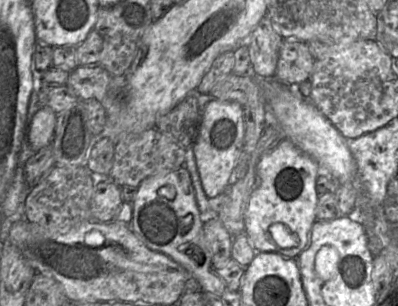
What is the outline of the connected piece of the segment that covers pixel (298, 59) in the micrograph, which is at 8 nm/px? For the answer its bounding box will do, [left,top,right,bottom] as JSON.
[275,39,315,85]

